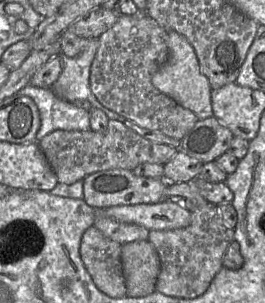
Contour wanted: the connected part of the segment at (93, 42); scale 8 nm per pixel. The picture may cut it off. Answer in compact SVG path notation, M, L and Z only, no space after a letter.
M90 38L84 50L74 58L60 53L62 71L58 79L50 88L38 88L31 84L18 91L17 95L30 97L36 104L40 114L40 128L36 141L38 143L45 135L55 130L65 131L88 131L90 128L89 112L75 106L76 101L88 101L93 107L100 104L90 89L90 69L99 47L98 38Z

